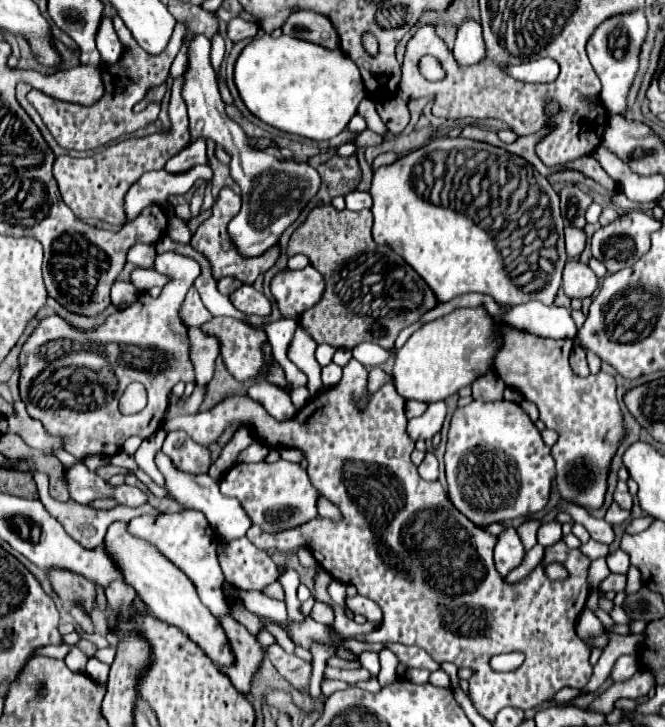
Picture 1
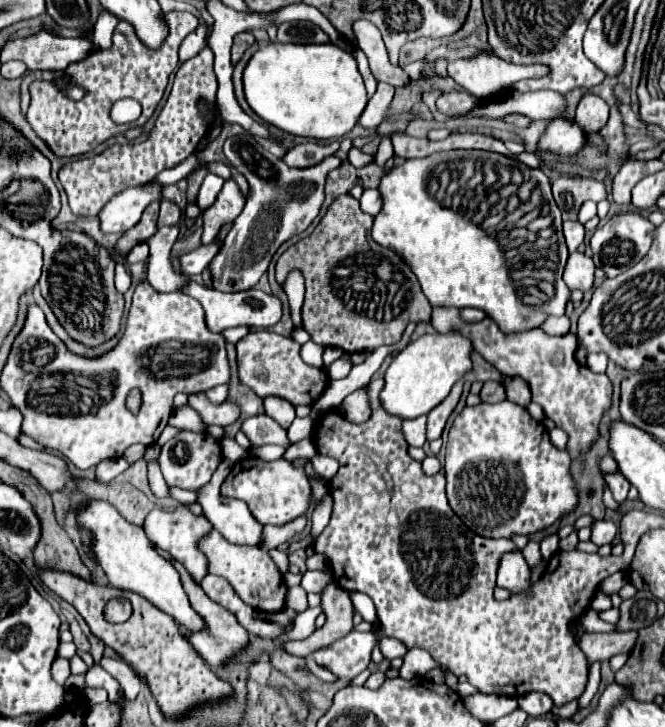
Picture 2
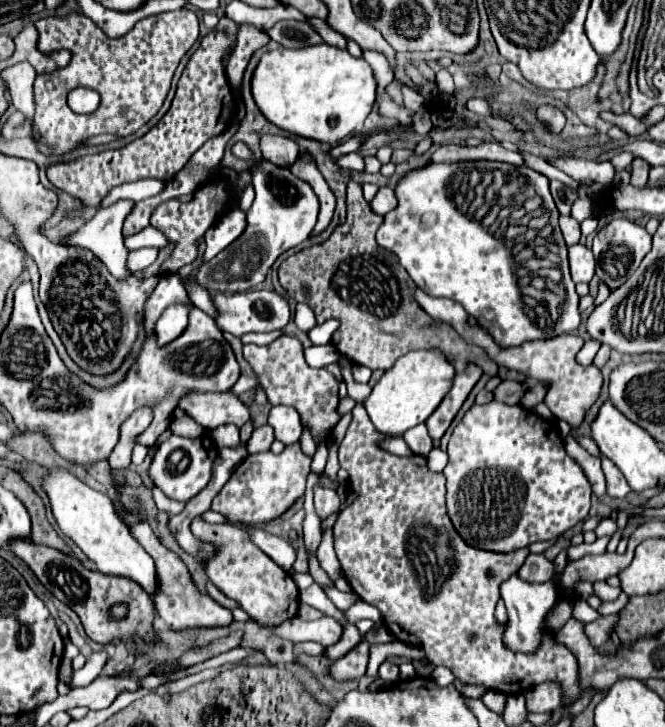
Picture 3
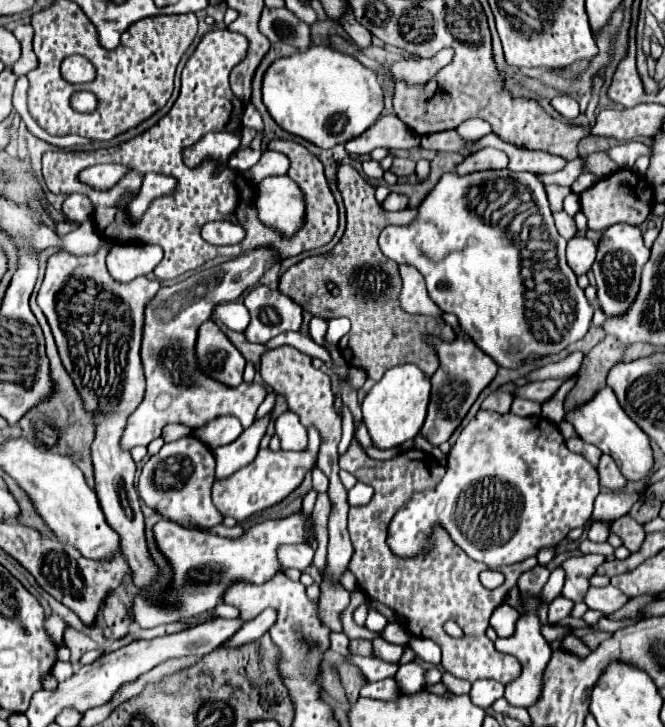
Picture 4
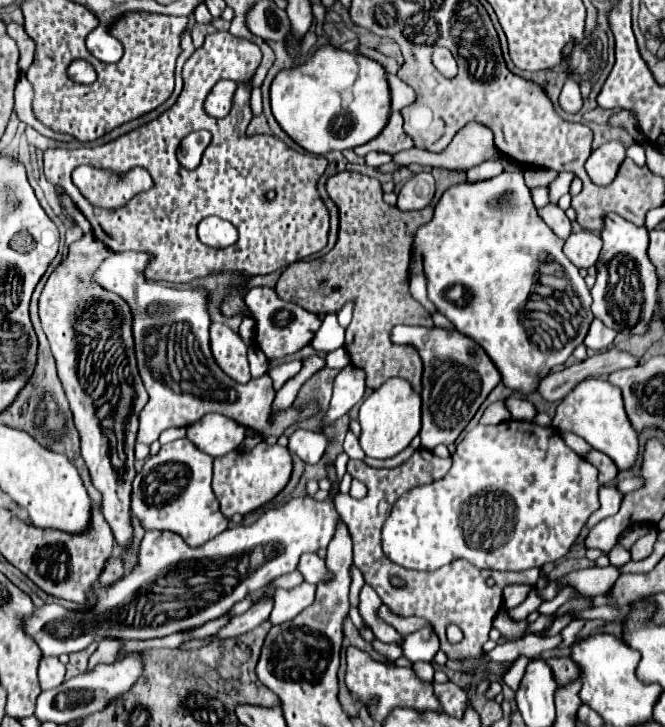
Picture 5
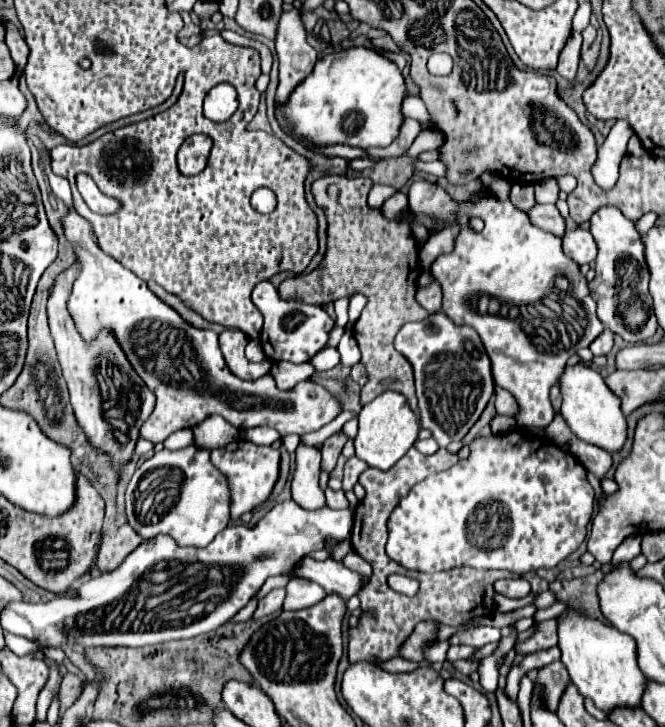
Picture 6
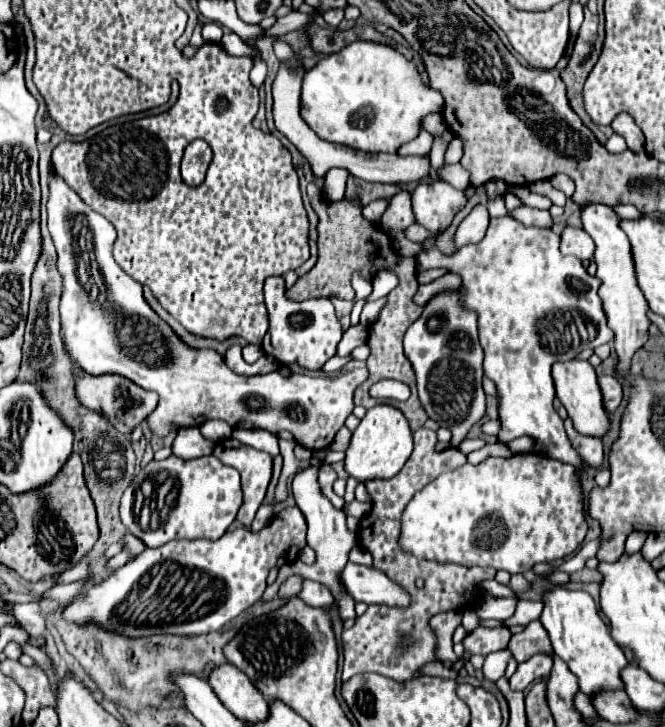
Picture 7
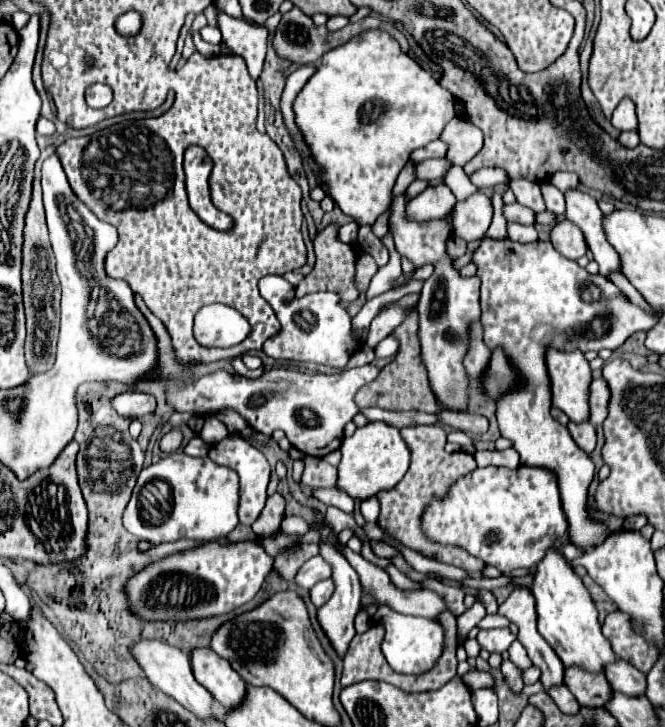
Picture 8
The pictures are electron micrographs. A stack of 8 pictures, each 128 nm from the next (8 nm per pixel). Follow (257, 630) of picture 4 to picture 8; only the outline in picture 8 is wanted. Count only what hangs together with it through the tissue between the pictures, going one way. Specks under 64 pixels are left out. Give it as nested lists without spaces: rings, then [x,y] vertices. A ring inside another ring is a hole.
[[[328,578],[328,580],[322,580],[322,582],[318,582],[318,584],[316,584],[316,586],[310,590],[312,604],[314,604],[316,608],[324,606],[324,604],[330,600],[332,592],[334,592],[334,582],[332,582],[330,578]]]

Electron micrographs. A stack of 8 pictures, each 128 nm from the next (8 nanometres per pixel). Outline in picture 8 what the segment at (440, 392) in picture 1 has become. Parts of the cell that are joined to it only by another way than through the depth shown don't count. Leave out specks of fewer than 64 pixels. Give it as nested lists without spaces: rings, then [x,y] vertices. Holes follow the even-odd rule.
[[[370,422],[364,428],[358,428],[350,438],[344,438],[340,452],[342,460],[338,464],[336,488],[358,500],[366,500],[382,490],[394,488],[394,484],[404,478],[410,464],[410,450],[402,440],[400,430],[384,422]]]

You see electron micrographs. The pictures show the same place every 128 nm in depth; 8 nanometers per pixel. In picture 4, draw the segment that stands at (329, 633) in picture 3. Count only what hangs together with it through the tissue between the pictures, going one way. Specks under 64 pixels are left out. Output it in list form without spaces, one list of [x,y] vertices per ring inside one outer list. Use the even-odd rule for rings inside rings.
[[[332,632],[330,634],[330,642],[332,642],[332,650],[336,650],[338,654],[342,654],[342,656],[352,656],[350,654],[350,640],[348,640],[348,636],[346,634],[338,634],[338,632]]]

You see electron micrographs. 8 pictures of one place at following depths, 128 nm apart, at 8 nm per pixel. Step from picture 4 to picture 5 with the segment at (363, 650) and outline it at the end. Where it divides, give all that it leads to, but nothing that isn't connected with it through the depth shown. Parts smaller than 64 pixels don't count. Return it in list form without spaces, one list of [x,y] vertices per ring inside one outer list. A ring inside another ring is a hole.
[[[374,640],[372,646],[374,646],[376,652],[380,652],[382,656],[386,656],[386,658],[390,658],[390,660],[398,660],[398,658],[402,656],[402,644],[396,644],[396,642],[394,642],[394,644],[386,644],[386,642]]]

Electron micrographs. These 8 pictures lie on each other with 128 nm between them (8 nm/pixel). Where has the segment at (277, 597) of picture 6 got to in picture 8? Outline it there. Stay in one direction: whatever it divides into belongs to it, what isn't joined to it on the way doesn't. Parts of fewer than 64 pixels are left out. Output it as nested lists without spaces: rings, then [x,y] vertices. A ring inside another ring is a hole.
[[[314,556],[314,558],[310,558],[310,560],[300,568],[300,572],[296,574],[294,582],[296,582],[300,588],[310,590],[314,584],[318,584],[320,580],[330,578],[330,576],[332,576],[332,566],[330,566],[322,556]]]

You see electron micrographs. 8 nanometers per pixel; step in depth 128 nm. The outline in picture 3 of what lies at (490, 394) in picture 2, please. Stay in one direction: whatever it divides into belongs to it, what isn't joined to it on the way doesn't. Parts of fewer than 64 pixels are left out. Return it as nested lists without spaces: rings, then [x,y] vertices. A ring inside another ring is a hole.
[[[504,380],[504,382],[494,390],[494,394],[496,394],[496,400],[514,406],[514,404],[520,404],[520,400],[522,400],[524,394],[526,394],[526,390],[528,390],[528,386],[522,384],[522,382]]]

